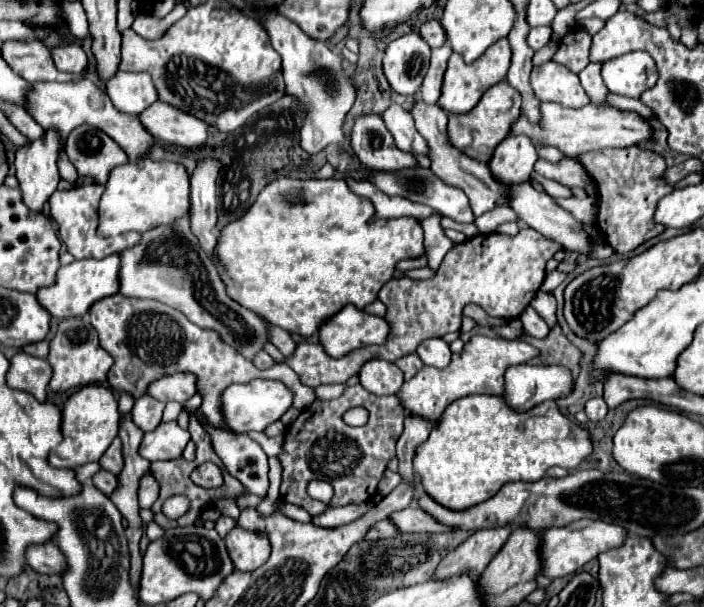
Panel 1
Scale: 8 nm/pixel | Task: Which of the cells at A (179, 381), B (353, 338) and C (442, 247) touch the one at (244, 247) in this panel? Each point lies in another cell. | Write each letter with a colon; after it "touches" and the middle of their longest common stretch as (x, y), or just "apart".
A: apart
B: touches (339, 311)
C: touches (423, 237)

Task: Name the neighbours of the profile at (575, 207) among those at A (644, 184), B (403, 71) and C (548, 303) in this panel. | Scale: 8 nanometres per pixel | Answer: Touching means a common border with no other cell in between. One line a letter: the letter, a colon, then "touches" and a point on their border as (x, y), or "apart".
A: touches (596, 212)
B: apart
C: apart

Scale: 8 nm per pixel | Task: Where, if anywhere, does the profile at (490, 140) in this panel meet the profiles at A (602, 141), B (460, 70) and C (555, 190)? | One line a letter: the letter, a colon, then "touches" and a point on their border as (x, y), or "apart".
A: touches (513, 122)
B: touches (478, 100)
C: apart

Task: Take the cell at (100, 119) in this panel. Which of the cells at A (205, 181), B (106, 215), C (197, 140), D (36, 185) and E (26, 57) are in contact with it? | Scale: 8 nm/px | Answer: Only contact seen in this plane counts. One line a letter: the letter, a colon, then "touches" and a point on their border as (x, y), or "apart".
A: apart
B: touches (138, 160)
C: touches (146, 129)
D: touches (60, 150)
E: touches (55, 81)

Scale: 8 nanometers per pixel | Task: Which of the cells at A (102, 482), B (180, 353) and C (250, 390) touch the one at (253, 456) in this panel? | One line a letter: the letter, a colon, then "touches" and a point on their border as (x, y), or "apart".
A: apart
B: touches (208, 420)
C: touches (235, 431)

